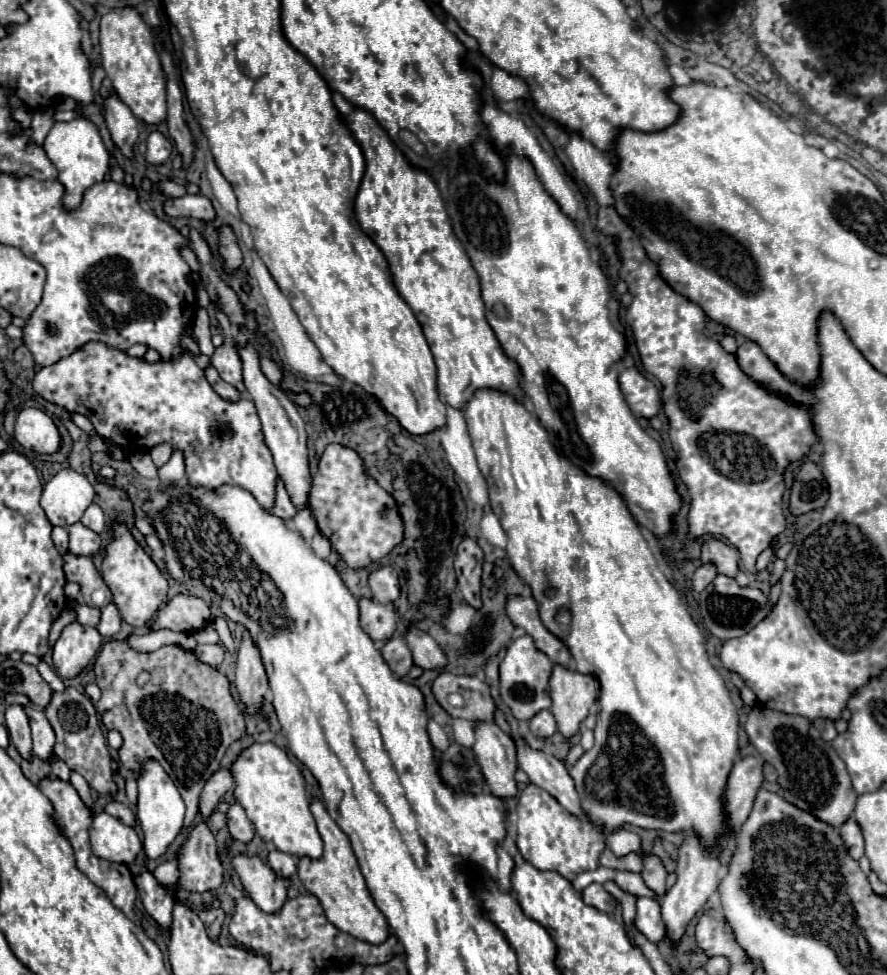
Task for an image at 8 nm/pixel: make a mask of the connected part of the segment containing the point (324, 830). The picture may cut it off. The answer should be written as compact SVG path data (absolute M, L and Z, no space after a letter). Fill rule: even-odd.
M311 799L311 813L315 817L319 835L323 839L323 855L319 859L309 859L309 857L299 859L297 875L303 883L303 887L321 901L327 919L337 929L341 929L353 937L359 937L363 941L371 941L371 943L385 941L389 937L387 919L379 911L379 907L375 905L371 891L365 885L365 879L361 875L361 869L359 869L359 863L355 859L349 837L329 817L325 805L319 799Z

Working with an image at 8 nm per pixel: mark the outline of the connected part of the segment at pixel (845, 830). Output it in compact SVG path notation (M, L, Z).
M847 819L841 827L839 827L839 835L843 837L851 857L859 859L863 855L863 833L861 833L861 827L857 825L857 821L853 819Z

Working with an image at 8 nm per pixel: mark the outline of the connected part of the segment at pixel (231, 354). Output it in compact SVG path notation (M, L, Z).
M225 335L223 345L215 349L213 357L211 357L211 365L215 365L215 369L219 371L219 375L231 383L235 389L241 391L241 395L247 393L245 385L243 385L243 363L241 357L237 353L237 345L235 345L235 337Z

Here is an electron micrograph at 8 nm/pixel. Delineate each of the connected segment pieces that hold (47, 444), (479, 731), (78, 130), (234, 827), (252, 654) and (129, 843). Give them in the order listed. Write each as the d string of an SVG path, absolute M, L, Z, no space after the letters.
M23 409L15 419L15 441L27 451L55 453L61 447L61 435L49 415L41 409Z
M477 723L475 737L477 743L473 751L481 765L485 785L499 799L515 797L515 741L511 739L511 735L503 733L495 723Z
M85 117L73 119L69 123L63 123L63 121L55 123L53 129L49 131L43 147L45 147L47 157L59 171L59 181L65 185L63 203L67 205L67 209L75 209L75 205L79 205L79 201L81 201L83 191L89 189L91 185L103 181L103 177L109 169L109 153L97 131L97 125Z
M233 803L227 811L227 827L229 827L229 833L233 839L237 841L243 841L243 843L249 843L255 835L255 829L251 825L251 821L247 819L247 813L245 809L239 805L239 803Z
M243 629L243 639L237 651L237 691L247 705L249 713L259 711L265 691L269 689L265 667L261 661L261 653L257 649L257 643L253 641L251 633Z
M99 813L91 825L91 847L101 859L131 865L141 851L141 841L135 829L123 825L109 813Z

